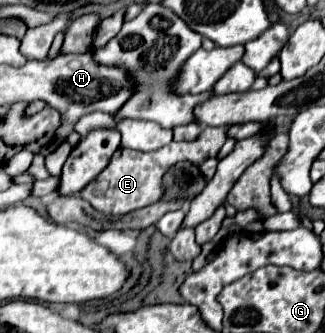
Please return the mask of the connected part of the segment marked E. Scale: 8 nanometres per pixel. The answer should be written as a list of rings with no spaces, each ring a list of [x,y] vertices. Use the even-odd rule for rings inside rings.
[[[207,126],[199,134],[199,138],[195,138],[193,142],[171,142],[155,152],[119,148],[119,150],[115,150],[109,166],[99,174],[99,178],[95,178],[95,182],[91,182],[91,186],[87,186],[87,190],[83,190],[81,198],[87,200],[93,208],[97,208],[105,214],[113,214],[113,216],[129,214],[133,210],[159,202],[163,198],[163,184],[161,184],[163,174],[177,162],[187,160],[191,164],[201,164],[207,158],[215,158],[217,152],[221,150],[223,142],[227,140],[225,132],[227,132],[227,128],[209,128]]]

